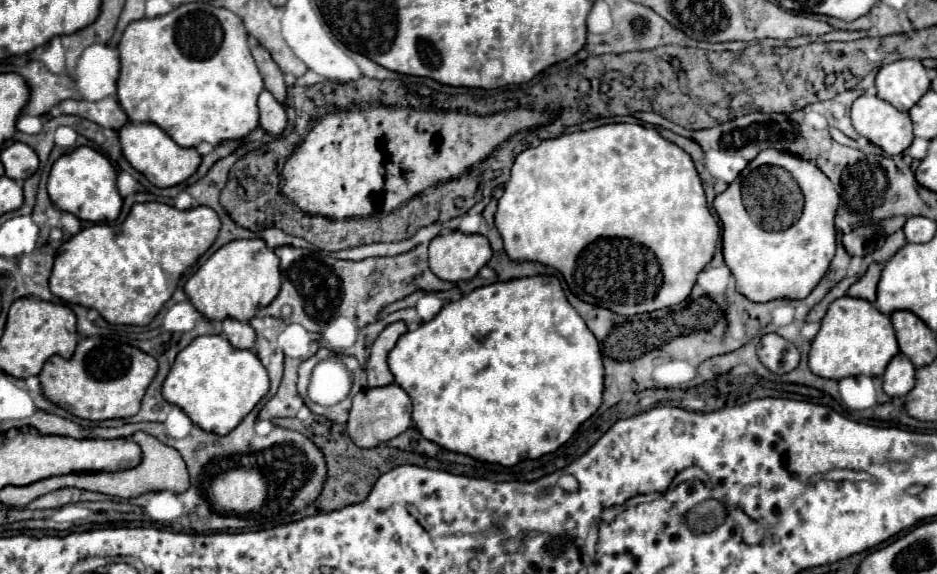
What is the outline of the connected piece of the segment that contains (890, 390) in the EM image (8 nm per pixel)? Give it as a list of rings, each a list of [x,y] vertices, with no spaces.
[[[897,354],[883,374],[883,390],[891,398],[895,398],[905,396],[913,386],[915,386],[915,366],[907,356]]]

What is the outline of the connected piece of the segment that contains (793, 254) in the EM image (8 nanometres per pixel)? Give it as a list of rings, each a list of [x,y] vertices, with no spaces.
[[[763,150],[757,158],[753,158],[747,164],[743,174],[749,174],[751,170],[763,164],[781,166],[793,174],[805,196],[803,214],[799,222],[791,224],[785,230],[767,232],[759,228],[743,206],[741,176],[739,176],[713,202],[713,208],[723,222],[725,264],[729,266],[729,270],[737,280],[737,290],[751,302],[771,302],[783,298],[801,300],[807,298],[811,290],[817,286],[817,282],[825,276],[829,262],[835,255],[837,242],[834,218],[839,206],[839,194],[835,192],[831,180],[815,164],[777,150]]]

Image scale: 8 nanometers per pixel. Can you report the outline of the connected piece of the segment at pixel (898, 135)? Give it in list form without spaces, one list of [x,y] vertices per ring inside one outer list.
[[[865,92],[851,106],[853,128],[885,154],[901,154],[913,142],[913,126],[907,112],[899,112],[877,94]]]

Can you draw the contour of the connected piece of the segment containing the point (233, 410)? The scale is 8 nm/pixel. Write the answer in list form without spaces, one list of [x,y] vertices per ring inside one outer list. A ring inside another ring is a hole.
[[[199,336],[183,348],[163,382],[163,398],[179,406],[195,426],[211,434],[229,434],[269,392],[267,370],[251,350],[233,348],[227,338]]]

